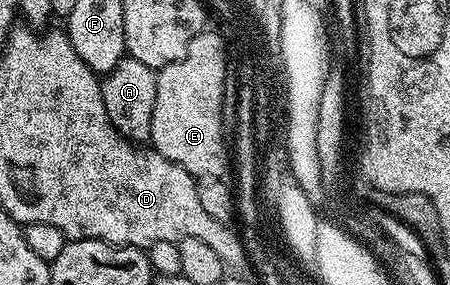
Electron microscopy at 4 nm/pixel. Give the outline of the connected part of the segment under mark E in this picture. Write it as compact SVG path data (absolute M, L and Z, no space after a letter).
M204 28L189 44L189 52L156 73L157 100L153 108L150 145L167 160L173 160L195 179L224 177L228 143L223 143L225 124L223 89L227 86L227 49L229 43L212 28Z

